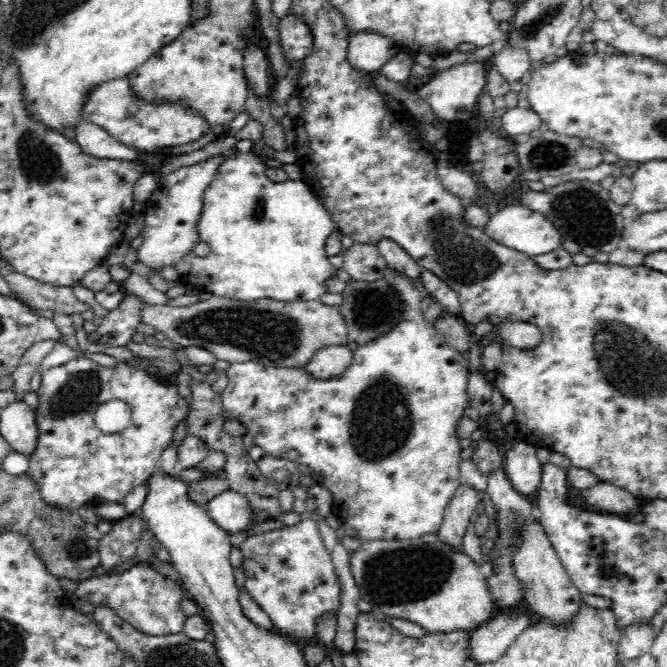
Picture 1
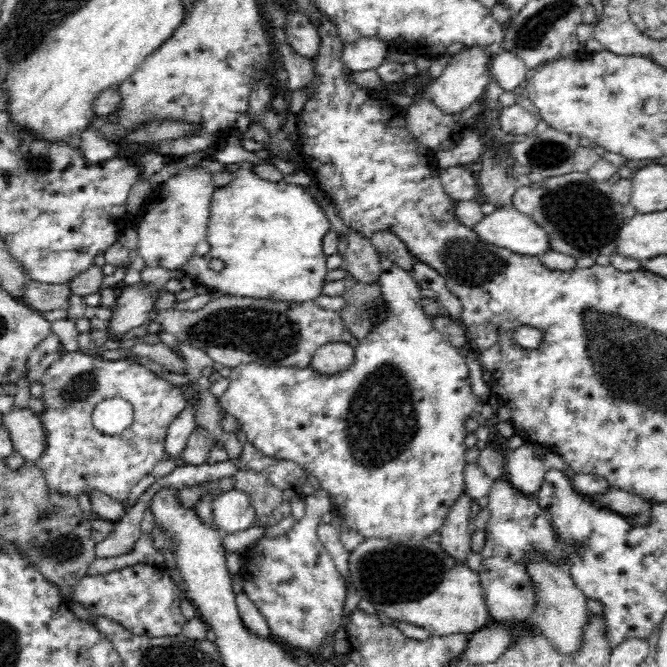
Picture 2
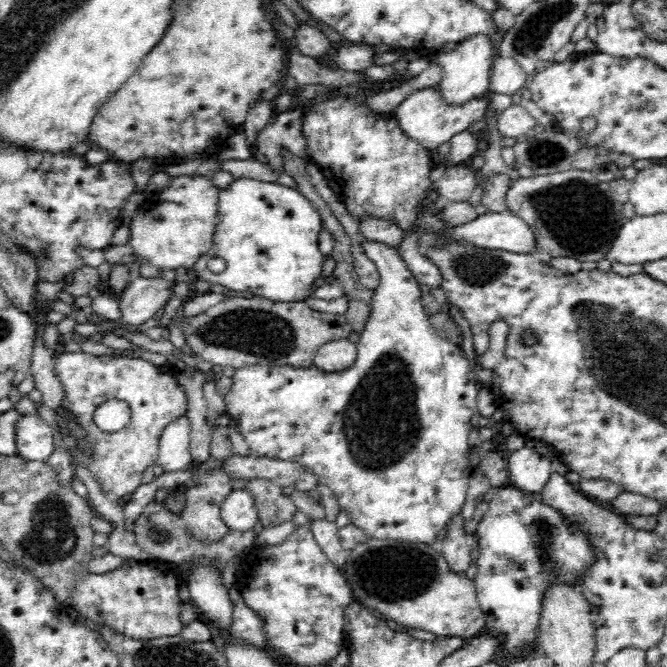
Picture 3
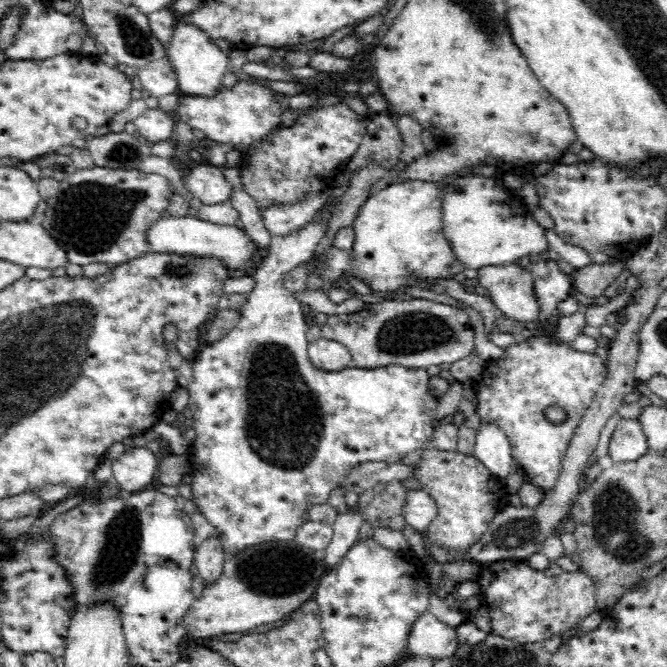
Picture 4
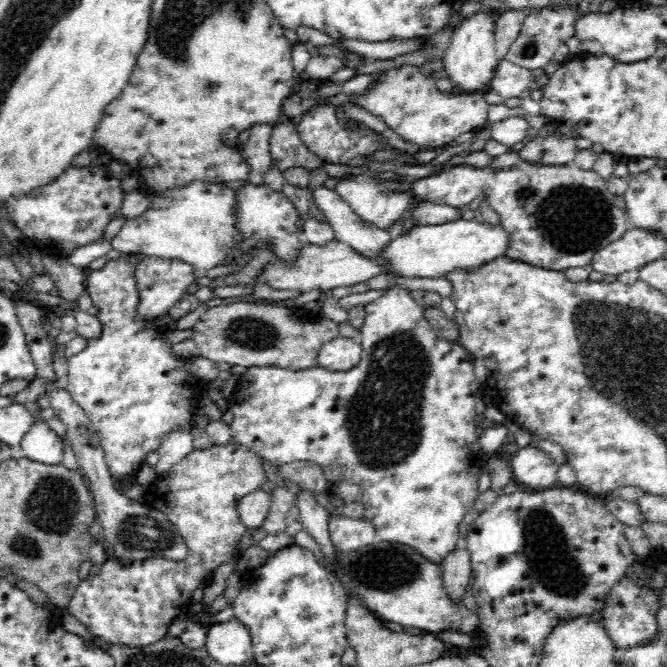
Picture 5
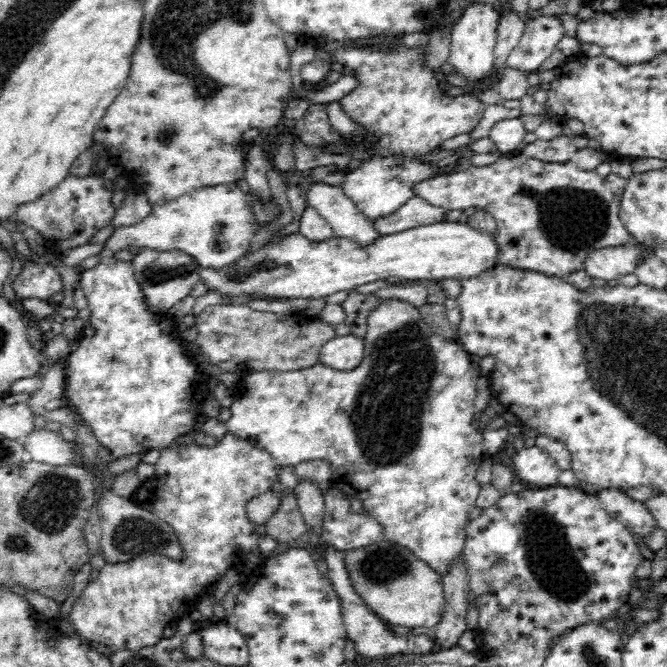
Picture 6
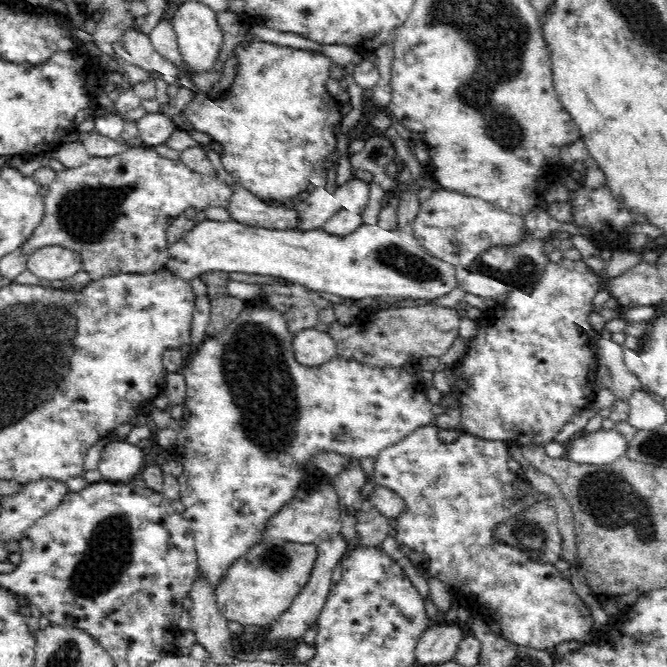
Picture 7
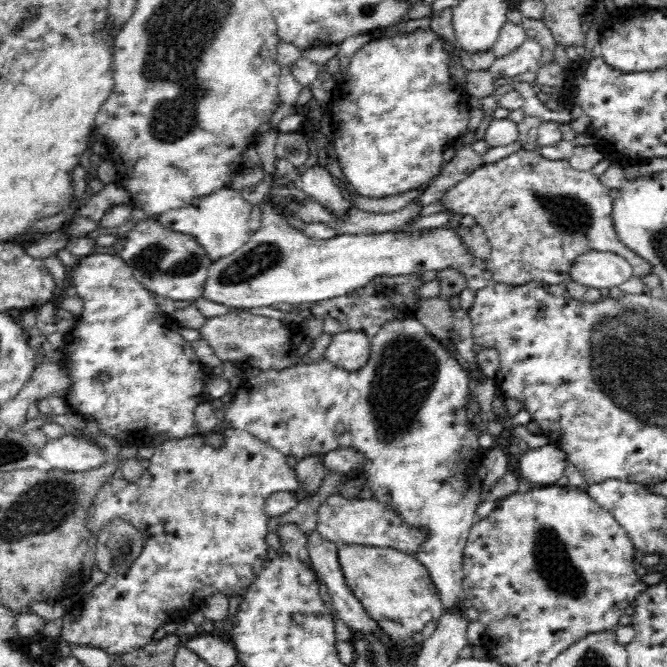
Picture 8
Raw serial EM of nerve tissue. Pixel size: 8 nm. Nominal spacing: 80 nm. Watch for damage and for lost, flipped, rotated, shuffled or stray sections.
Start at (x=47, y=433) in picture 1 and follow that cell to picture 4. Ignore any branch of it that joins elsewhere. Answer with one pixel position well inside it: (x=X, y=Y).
(x=540, y=373)

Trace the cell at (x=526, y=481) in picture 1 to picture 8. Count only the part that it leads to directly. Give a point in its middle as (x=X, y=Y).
(x=543, y=467)

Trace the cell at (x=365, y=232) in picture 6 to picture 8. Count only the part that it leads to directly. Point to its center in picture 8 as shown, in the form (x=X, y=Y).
(x=318, y=183)

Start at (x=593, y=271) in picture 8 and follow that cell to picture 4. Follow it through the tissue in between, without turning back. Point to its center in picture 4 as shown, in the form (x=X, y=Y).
(x=28, y=245)

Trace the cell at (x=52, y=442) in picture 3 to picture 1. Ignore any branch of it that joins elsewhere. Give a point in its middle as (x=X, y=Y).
(x=19, y=424)

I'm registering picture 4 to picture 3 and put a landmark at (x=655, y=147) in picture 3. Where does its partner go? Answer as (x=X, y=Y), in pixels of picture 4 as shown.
(x=11, y=147)

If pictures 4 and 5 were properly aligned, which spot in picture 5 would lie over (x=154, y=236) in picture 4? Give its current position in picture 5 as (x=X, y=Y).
(x=512, y=236)

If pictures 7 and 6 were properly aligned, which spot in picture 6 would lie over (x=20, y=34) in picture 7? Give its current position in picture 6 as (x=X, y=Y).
(x=638, y=38)

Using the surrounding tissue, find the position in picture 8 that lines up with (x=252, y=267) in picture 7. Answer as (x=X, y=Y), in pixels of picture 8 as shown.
(x=406, y=271)

